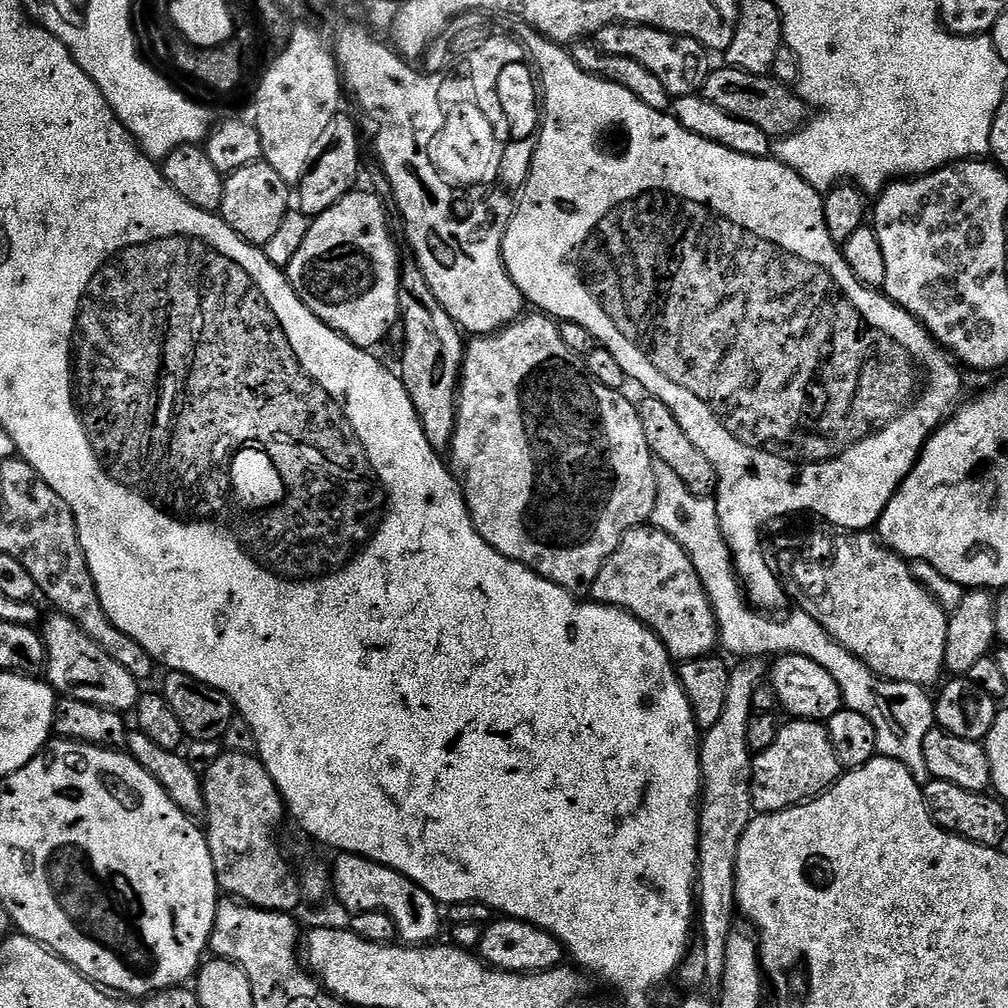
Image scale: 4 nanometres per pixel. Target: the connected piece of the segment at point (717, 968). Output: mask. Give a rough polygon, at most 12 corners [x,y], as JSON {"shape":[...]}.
{"shape":[[731,665],[700,742],[698,936],[719,985],[752,820],[746,726],[770,668]]}

